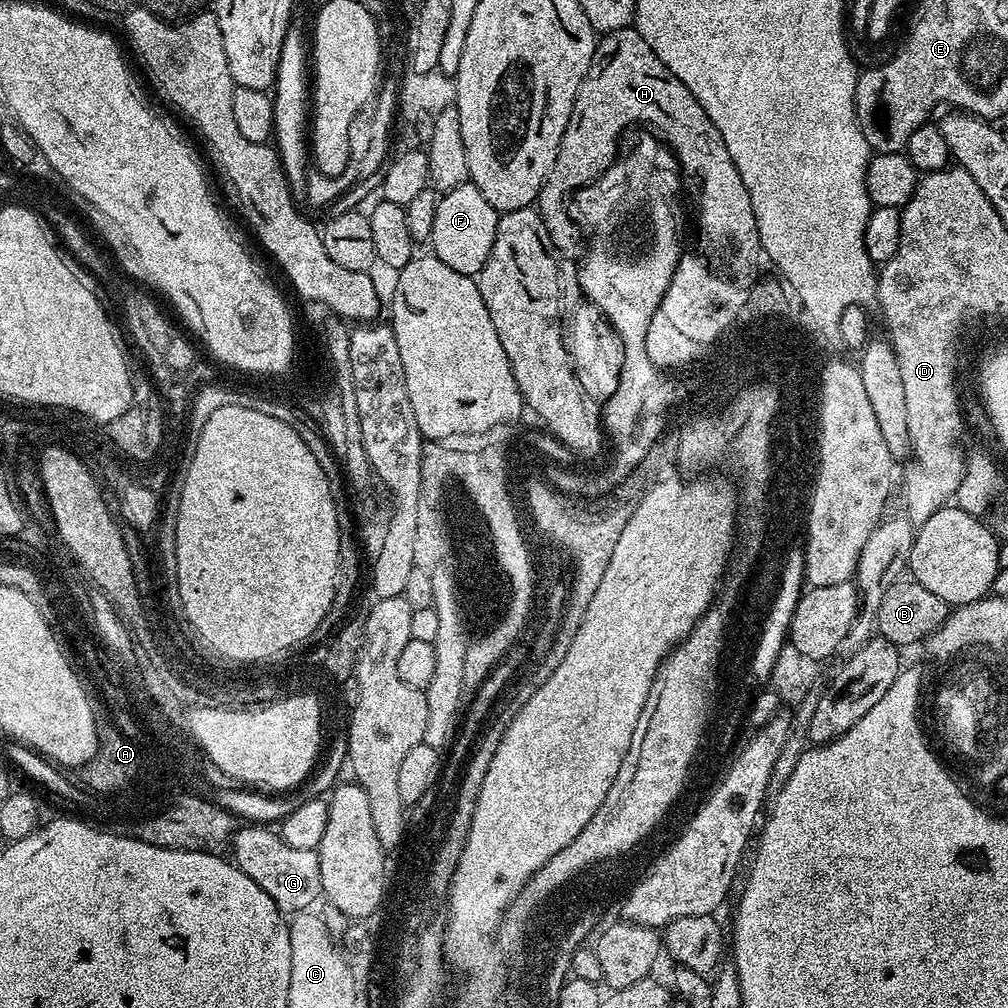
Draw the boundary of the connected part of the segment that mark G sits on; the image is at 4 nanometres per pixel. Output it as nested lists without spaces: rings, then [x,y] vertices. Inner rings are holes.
[[[252,822],[248,828],[237,827],[230,840],[231,859],[237,868],[254,878],[270,898],[280,907],[281,913],[295,914],[313,907],[312,903],[321,899],[320,854],[314,848],[295,848],[281,838],[279,831]]]

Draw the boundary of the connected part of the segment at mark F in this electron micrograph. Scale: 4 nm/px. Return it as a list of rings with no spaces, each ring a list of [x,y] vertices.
[[[471,182],[443,193],[438,199],[434,214],[430,237],[431,255],[446,262],[450,270],[458,270],[458,274],[476,278],[490,258],[500,217],[501,213],[497,212],[494,206],[490,206],[486,198],[482,198],[482,194]]]

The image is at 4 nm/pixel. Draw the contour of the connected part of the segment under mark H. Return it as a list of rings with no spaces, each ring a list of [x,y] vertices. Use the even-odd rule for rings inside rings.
[[[629,26],[622,30],[603,33],[597,39],[594,58],[582,78],[582,86],[578,86],[574,110],[570,110],[570,122],[566,122],[566,134],[562,134],[554,166],[546,182],[542,182],[542,190],[536,196],[534,207],[539,212],[546,230],[549,231],[553,249],[565,256],[577,255],[576,247],[581,247],[582,235],[569,212],[573,193],[599,180],[614,164],[618,156],[616,143],[631,124],[649,124],[647,127],[671,149],[675,162],[677,160],[680,163],[679,171],[685,177],[688,175],[696,179],[696,188],[700,191],[696,196],[696,204],[700,207],[700,236],[695,244],[699,248],[704,248],[704,252],[728,252],[732,268],[753,268],[759,273],[762,268],[762,249],[754,218],[754,206],[750,206],[746,182],[742,182],[742,174],[738,174],[738,166],[734,166],[734,158],[730,158],[730,150],[726,150],[726,142],[722,142],[722,134],[718,134],[718,126],[710,122],[708,113],[702,110],[698,98],[694,98],[694,94],[686,90],[682,78],[674,78],[674,74],[670,74],[662,58],[658,58],[658,54],[654,54],[654,50],[646,46],[646,38],[642,38],[642,34],[638,34],[635,27]]]

